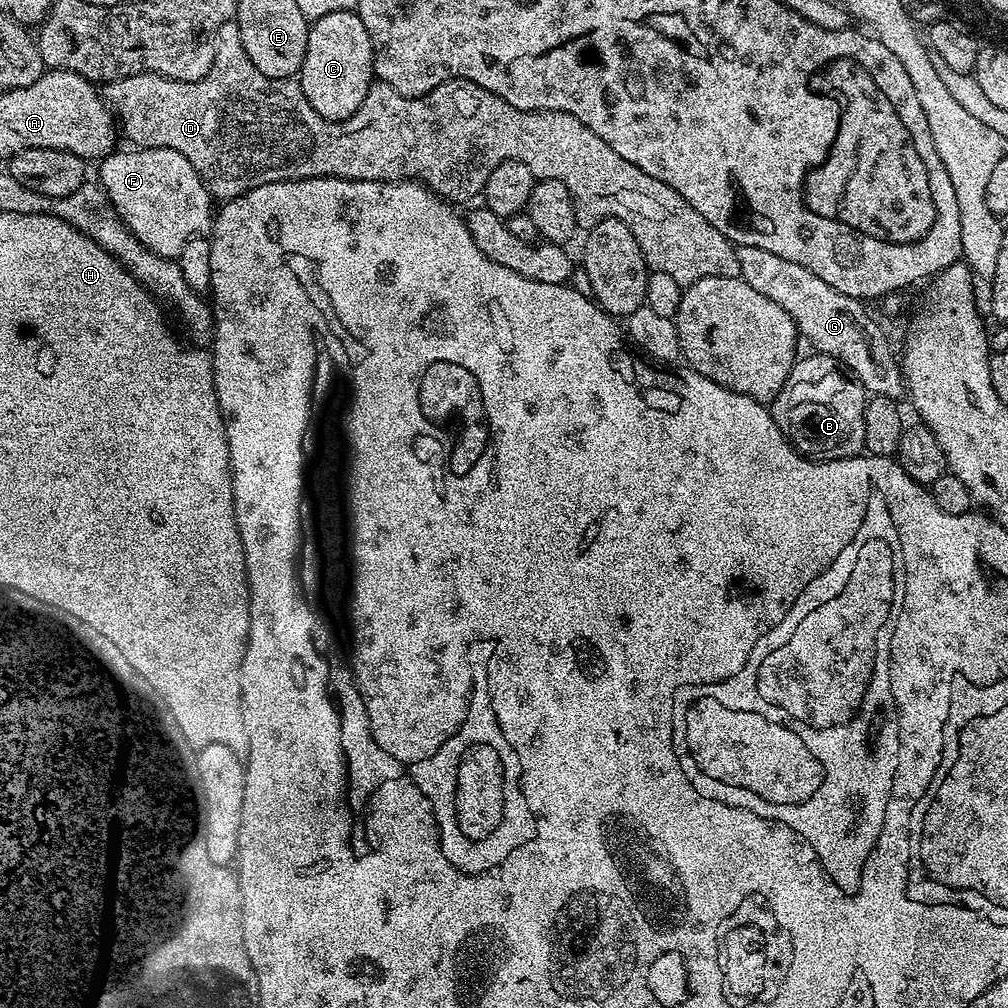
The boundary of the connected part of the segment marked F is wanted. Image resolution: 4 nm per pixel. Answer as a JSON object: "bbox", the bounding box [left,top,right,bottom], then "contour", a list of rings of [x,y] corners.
{"bbox":[98,148,214,260],"contour":[[[136,148],[132,152],[113,151],[112,155],[99,161],[100,177],[98,183],[104,189],[114,210],[120,215],[120,221],[154,254],[176,260],[179,252],[195,236],[211,233],[214,219],[214,198],[208,192],[200,172],[190,166],[190,162],[178,150],[169,148]]]}

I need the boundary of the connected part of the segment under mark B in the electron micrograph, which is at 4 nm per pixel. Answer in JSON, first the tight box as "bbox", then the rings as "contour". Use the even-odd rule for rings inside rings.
{"bbox":[772,355,866,460],"contour":[[[811,355],[797,359],[782,390],[772,399],[774,422],[797,452],[813,460],[845,460],[861,455],[866,438],[864,388],[838,358]]]}

